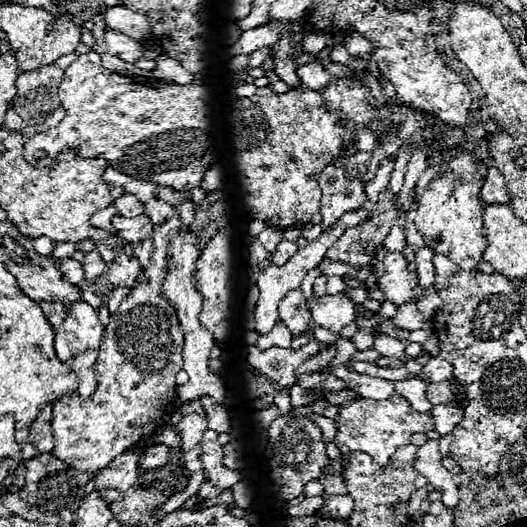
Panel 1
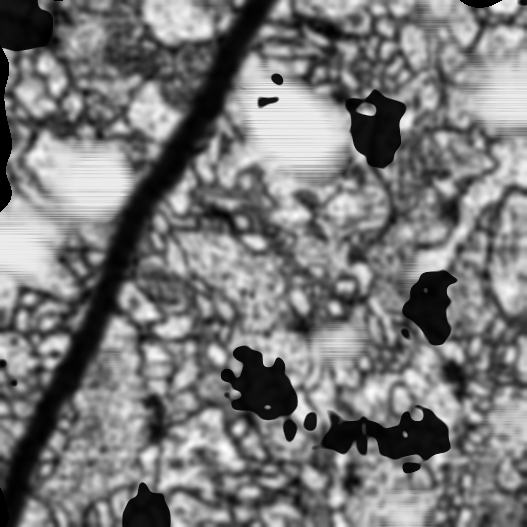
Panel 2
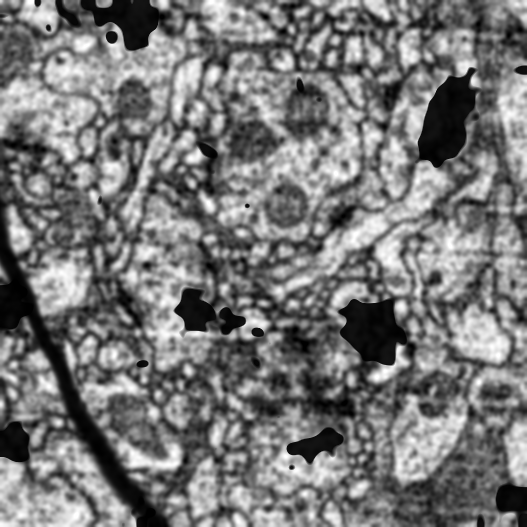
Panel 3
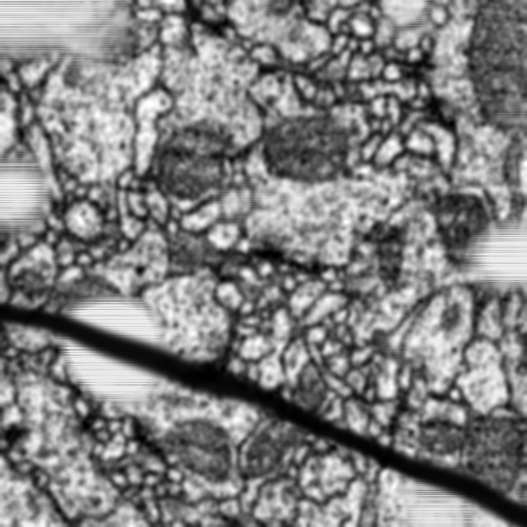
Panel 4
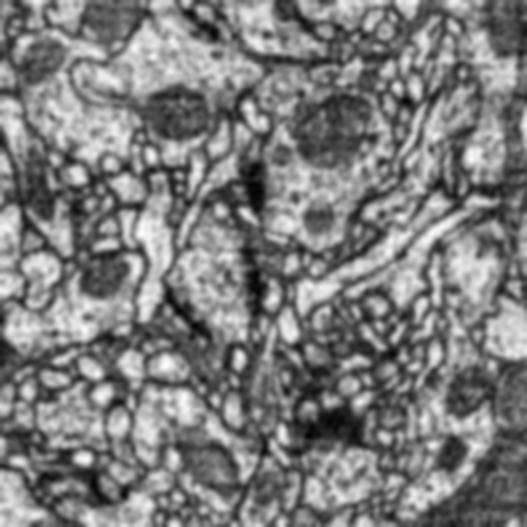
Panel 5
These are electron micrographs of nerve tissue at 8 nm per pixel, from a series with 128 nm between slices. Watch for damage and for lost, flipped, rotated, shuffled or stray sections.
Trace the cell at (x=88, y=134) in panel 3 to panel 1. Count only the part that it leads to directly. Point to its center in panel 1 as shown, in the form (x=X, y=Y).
(x=127, y=202)

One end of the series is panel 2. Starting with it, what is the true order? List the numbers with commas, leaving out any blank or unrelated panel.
2, 3, 5, 1, 4

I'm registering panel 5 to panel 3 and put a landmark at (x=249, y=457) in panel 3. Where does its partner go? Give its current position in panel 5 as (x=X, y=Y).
(x=295, y=483)

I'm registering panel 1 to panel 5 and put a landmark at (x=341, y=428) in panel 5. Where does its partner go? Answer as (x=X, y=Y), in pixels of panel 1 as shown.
(x=356, y=382)

